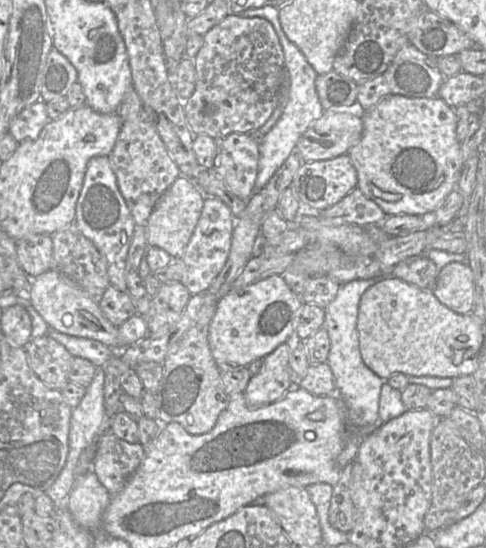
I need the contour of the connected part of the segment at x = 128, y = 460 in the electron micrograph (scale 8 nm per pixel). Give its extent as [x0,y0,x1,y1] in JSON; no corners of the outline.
[92,431,144,495]

